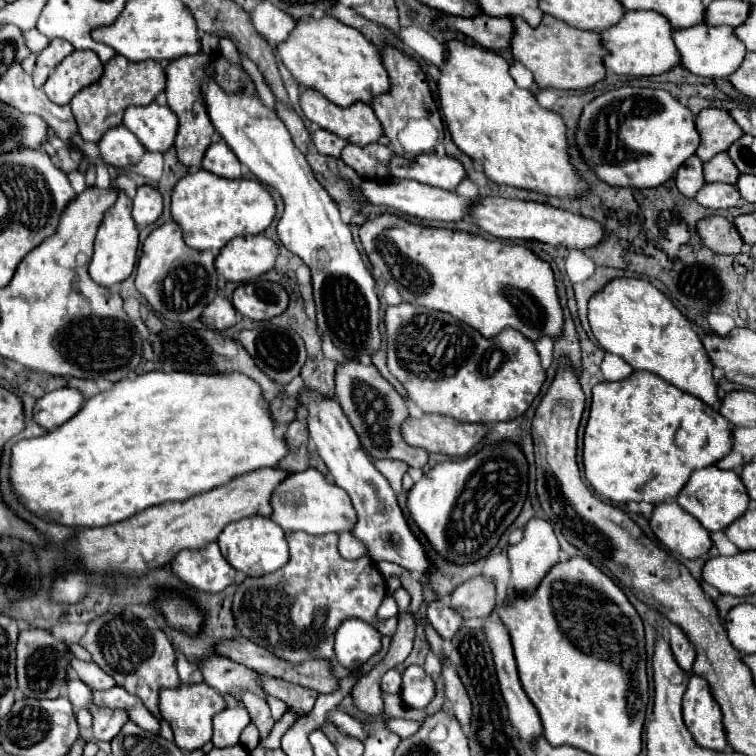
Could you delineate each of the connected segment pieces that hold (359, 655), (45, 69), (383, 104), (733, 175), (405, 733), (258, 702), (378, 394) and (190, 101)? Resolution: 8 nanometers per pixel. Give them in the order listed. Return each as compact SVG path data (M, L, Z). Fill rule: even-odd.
M344 620L336 630L336 660L350 670L360 668L380 650L380 640L382 638L374 626L364 624L362 620Z
M60 38L52 40L52 42L48 44L48 48L42 50L42 54L36 58L36 68L34 68L34 72L32 72L32 78L34 78L36 88L42 88L44 82L48 80L48 76L54 72L54 68L56 68L68 54L72 54L72 52L74 52L74 48L72 48L70 42L60 40Z
M384 48L382 50L382 60L384 60L384 66L388 70L388 76L390 76L390 92L388 94L382 94L382 96L376 96L372 100L372 108L382 124L382 130L384 130L384 136L390 140L392 144L392 150L394 154L398 156L408 156L404 152L404 148L400 146L398 142L398 132L406 126L406 122L410 118L430 118L432 124L438 128L438 132L442 132L442 118L440 118L440 112L438 112L438 106L430 94L430 88L428 88L428 80L424 76L424 72L420 70L418 62L414 62L410 56L402 54L400 50L396 48Z
M726 152L716 154L712 160L704 164L704 180L706 182L726 182L726 184L736 184L740 172L732 164L730 156Z
M388 720L386 726L388 726L390 732L394 732L396 736L400 736L402 740L408 738L408 736L412 736L420 728L420 724L412 722L412 720Z
M246 692L242 702L244 702L246 708L248 708L250 722L252 722L252 724L258 728L258 732L260 732L260 740L268 738L268 736L270 736L270 730L272 730L272 726L274 726L274 720L272 720L272 716L270 716L268 704L266 704L262 698L254 696L252 692Z
M346 360L336 370L336 400L348 416L352 428L358 434L366 452L376 458L390 458L408 464L408 468L422 468L428 462L428 452L414 448L400 436L400 424L408 418L402 396L380 376L374 364L362 364L360 360Z
M204 52L196 54L196 56L182 56L178 60L172 60L166 68L166 96L168 96L168 106L172 108L172 112L178 116L178 134L176 134L176 154L178 160L192 168L192 166L200 166L202 156L206 152L206 148L210 146L210 136L214 134L214 128L208 120L206 114L206 104L200 92L200 82L204 82L204 62L208 60L208 56Z

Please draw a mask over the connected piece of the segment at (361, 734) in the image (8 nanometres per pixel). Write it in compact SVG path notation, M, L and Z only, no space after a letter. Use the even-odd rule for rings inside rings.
M330 710L326 716L328 716L328 720L330 720L336 728L340 728L344 734L354 736L354 738L358 738L358 740L368 738L368 732L364 732L362 722L356 720L356 718L352 718L350 714L340 712L340 710Z

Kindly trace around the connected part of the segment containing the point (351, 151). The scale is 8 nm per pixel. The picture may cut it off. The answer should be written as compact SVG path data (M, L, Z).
M348 144L342 152L342 160L356 168L356 172L364 178L374 178L374 180L390 180L390 172L388 172L388 164L392 160L392 150L388 146L380 146L380 144L366 144L366 146L358 146L358 144Z

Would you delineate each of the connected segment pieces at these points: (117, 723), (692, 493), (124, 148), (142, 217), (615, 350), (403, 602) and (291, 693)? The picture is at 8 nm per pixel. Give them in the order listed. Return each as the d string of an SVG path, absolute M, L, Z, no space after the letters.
M96 708L94 710L94 740L112 740L120 730L122 724L128 722L128 716L124 712L116 712L116 710L104 710L104 708Z
M708 466L708 468L692 472L690 480L682 488L682 492L678 494L676 502L688 514L692 514L706 530L720 532L720 530L728 528L734 520L738 520L746 512L750 496L746 492L740 476L734 470L720 470L716 466Z
M116 126L110 128L102 140L98 142L100 146L100 154L102 160L106 164L112 164L116 168L126 168L132 164L138 164L140 158L144 156L144 148L140 144L140 140L124 126Z
M140 186L136 196L134 196L134 208L132 208L132 218L138 226L148 226L154 224L160 214L162 214L162 196L154 186Z
M620 278L608 282L602 292L590 298L588 320L600 346L610 354L622 356L634 370L654 372L708 406L718 402L718 384L712 376L712 362L692 322L648 280Z
M400 587L393 593L393 596L397 601L399 613L406 612L408 610L407 607L409 607L411 601L409 593L403 587Z
M260 678L262 688L266 690L266 694L282 700L288 708L292 708L292 712L296 712L300 718L308 716L314 708L314 702L318 698L316 690L286 682L286 680L276 680L276 678Z

